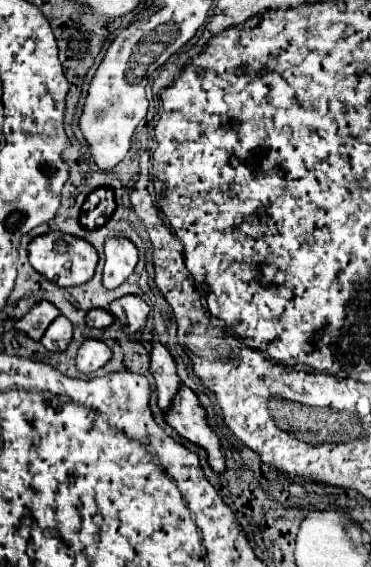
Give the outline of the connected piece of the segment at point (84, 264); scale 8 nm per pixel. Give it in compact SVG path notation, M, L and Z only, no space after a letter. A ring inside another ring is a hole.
M48 232L48 234L36 236L28 244L28 256L34 270L44 274L50 282L56 282L58 286L78 286L88 282L94 276L94 270L98 264L98 252L90 242L86 242L84 238L76 238L72 234L64 234L64 232ZM58 240L64 240L68 244L66 252L58 252L58 246L56 246Z

